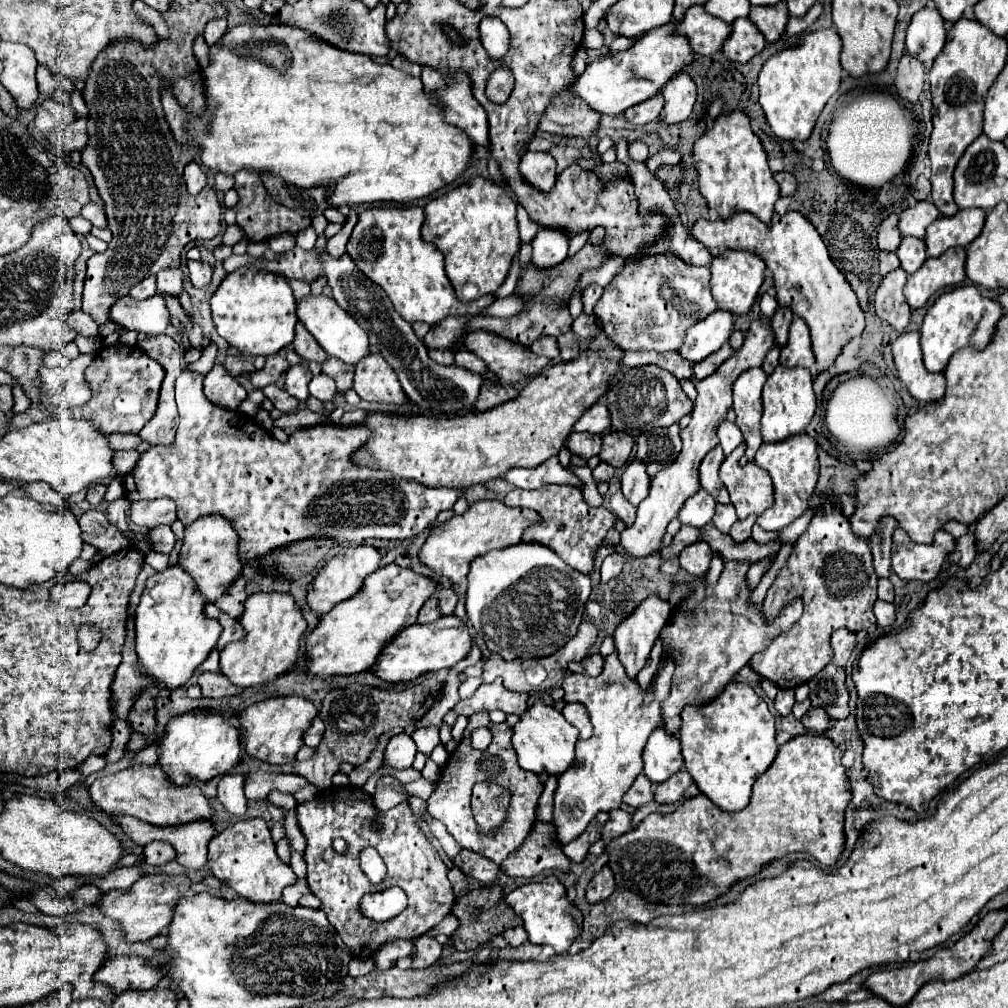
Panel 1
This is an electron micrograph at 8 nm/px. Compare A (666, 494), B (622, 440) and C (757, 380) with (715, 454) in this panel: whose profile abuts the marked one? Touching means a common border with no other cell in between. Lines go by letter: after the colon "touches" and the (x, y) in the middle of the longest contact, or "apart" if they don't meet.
A: touches (701, 462)
B: apart
C: apart

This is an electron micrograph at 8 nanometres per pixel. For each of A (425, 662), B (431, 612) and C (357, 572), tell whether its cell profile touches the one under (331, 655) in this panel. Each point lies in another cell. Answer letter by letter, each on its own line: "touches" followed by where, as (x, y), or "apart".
A: touches (389, 641)
B: touches (421, 607)
C: touches (355, 594)

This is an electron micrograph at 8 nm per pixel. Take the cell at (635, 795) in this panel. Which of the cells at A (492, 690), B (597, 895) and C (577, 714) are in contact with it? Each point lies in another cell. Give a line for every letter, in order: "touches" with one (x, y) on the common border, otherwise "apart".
A: apart
B: apart
C: apart

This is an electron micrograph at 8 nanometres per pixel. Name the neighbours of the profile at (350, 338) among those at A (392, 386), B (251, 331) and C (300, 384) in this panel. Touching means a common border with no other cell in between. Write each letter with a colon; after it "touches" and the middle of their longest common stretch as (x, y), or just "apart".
A: touches (363, 357)
B: touches (296, 311)
C: apart

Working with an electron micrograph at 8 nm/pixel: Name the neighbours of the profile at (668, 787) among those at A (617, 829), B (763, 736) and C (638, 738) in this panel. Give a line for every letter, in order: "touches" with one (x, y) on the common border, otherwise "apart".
A: apart
B: touches (689, 773)
C: apart

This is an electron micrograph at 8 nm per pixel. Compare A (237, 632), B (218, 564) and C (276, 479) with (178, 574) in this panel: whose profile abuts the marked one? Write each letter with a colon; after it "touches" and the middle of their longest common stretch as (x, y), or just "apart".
A: touches (215, 619)
B: touches (194, 580)
C: apart

